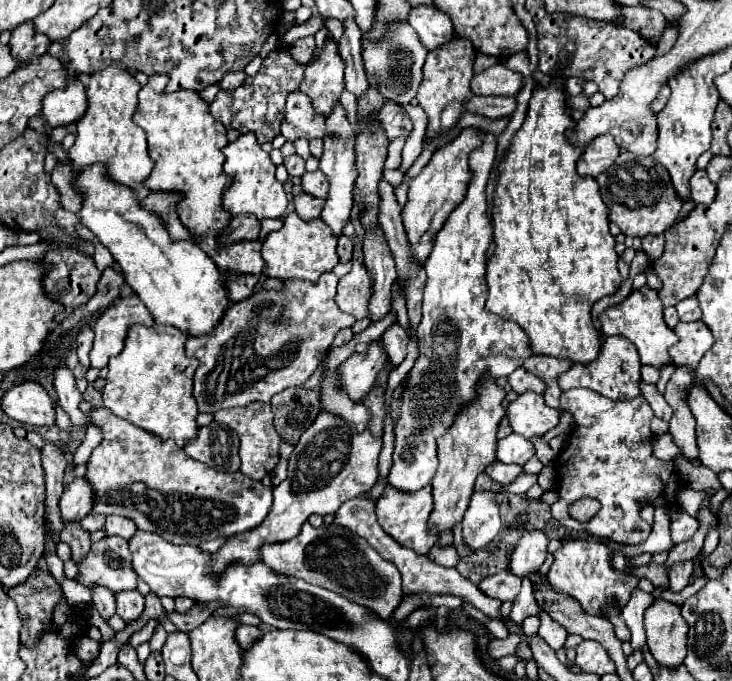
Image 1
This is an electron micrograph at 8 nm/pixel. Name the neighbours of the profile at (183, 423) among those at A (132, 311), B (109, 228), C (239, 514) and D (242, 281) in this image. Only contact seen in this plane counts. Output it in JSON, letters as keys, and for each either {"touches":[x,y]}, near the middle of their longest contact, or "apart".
{"A":{"touches":[125,340]},"B":{"touches":[173,326]},"C":{"touches":[143,429]},"D":"apart"}

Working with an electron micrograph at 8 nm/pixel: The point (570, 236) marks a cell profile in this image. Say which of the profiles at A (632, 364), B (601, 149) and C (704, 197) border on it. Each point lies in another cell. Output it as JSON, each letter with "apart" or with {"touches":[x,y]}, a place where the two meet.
{"A":{"touches":[591,361]},"B":{"touches":[580,173]},"C":"apart"}

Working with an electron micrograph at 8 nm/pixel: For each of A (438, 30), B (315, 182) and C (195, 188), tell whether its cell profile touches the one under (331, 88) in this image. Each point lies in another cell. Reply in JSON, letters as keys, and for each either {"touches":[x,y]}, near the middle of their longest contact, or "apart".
{"A":"apart","B":"apart","C":"apart"}

